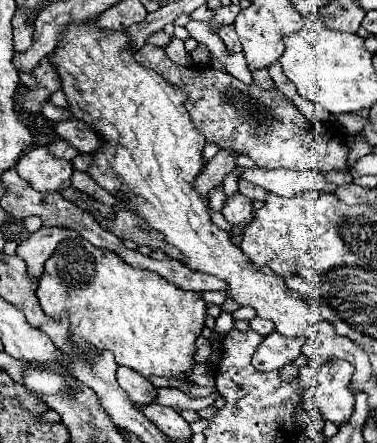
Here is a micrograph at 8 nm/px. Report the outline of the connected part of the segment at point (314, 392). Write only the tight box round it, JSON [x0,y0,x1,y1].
[303,361,355,427]

